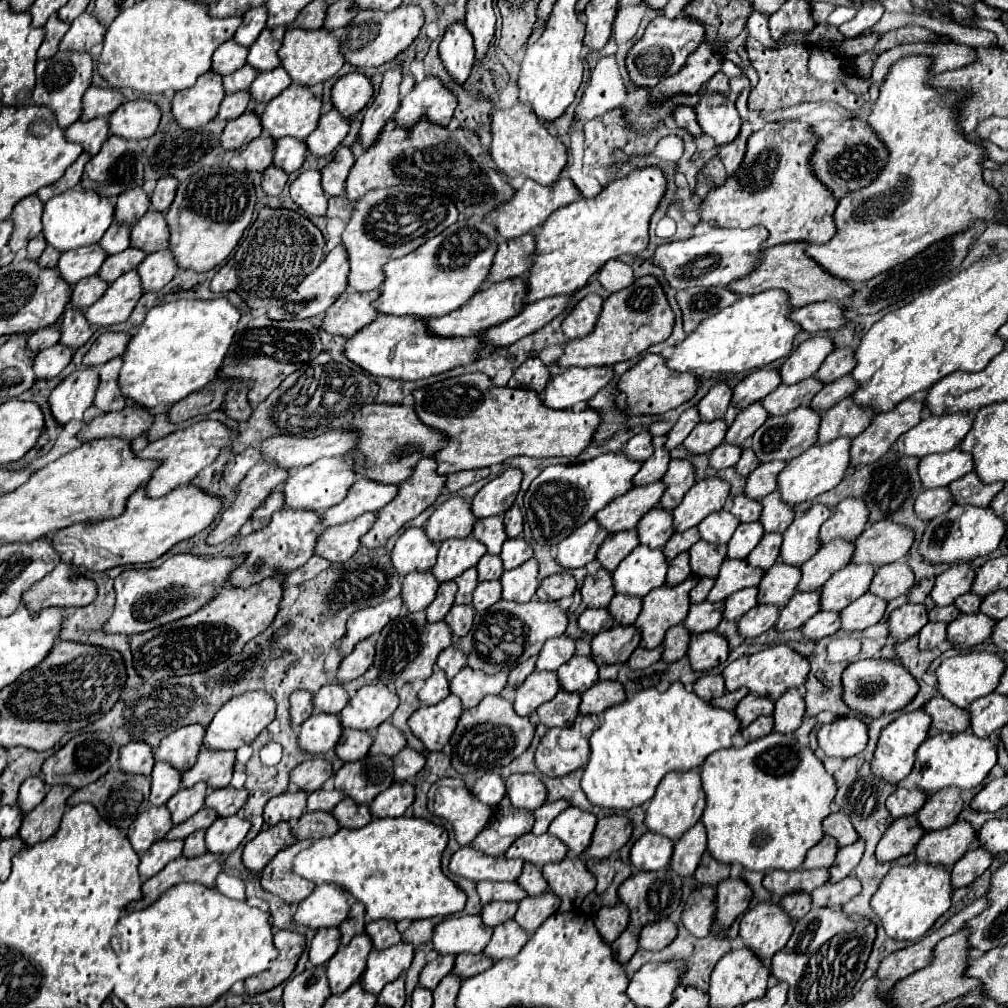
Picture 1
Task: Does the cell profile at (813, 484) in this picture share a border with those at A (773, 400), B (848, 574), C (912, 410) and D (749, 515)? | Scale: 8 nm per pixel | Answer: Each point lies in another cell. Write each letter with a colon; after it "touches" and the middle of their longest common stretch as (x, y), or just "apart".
A: apart
B: apart
C: touches (849, 456)
D: apart

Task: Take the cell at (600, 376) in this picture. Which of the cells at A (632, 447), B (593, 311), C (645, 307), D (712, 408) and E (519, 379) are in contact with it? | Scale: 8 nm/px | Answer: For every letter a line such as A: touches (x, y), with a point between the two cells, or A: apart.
A: apart
B: apart
C: touches (590, 366)
D: apart
E: touches (546, 386)

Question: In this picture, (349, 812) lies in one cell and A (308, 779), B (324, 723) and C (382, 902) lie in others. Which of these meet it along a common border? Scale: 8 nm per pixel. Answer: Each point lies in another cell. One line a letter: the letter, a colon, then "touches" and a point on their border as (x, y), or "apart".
A: apart
B: apart
C: touches (355, 828)

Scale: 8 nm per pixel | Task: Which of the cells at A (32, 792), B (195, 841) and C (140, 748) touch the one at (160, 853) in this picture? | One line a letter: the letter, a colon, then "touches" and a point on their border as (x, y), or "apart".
A: apart
B: touches (182, 847)
C: apart

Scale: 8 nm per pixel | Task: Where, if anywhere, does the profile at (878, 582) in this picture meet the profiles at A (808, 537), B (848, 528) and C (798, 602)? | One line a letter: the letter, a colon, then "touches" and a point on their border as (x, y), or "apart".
A: apart
B: apart
C: apart

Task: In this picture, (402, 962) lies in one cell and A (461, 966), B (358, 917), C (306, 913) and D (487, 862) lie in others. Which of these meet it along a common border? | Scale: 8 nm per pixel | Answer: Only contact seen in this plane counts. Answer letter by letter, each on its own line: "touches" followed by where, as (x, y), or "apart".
A: apart
B: apart
C: apart
D: apart

